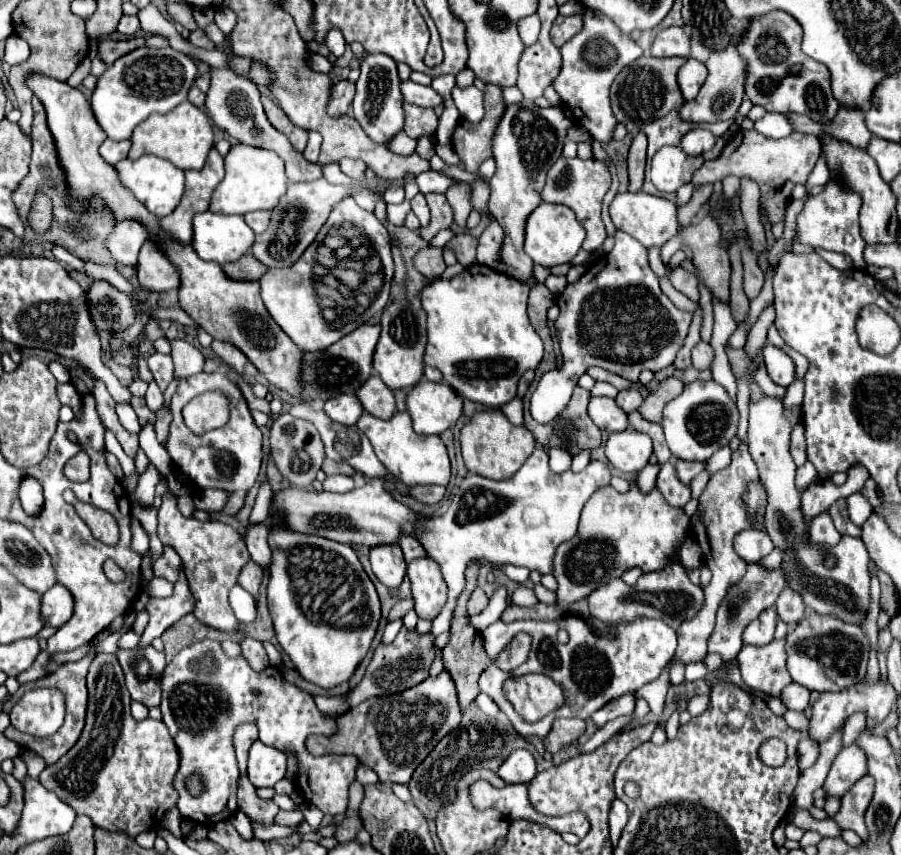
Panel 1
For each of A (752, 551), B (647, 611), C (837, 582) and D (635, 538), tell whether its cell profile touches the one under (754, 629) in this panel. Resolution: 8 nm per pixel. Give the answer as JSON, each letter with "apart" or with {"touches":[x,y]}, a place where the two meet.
{"A":"apart","B":"apart","C":"apart","D":"apart"}

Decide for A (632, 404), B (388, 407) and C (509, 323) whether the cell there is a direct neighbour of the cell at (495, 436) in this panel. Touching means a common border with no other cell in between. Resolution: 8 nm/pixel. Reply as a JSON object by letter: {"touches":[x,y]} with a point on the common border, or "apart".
{"A":"apart","B":"apart","C":{"touches":[492,408]}}

